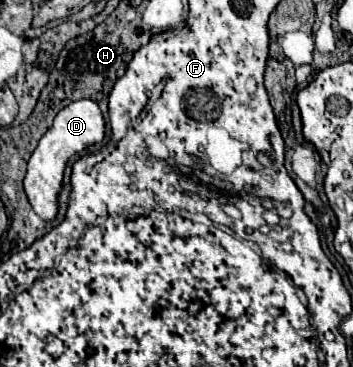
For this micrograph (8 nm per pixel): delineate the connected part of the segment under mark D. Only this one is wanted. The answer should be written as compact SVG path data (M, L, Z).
M77 100L65 106L57 116L53 126L45 132L45 136L39 140L29 164L27 164L27 176L25 176L25 192L33 206L33 212L39 214L43 220L53 220L57 214L57 194L61 190L63 172L67 166L67 160L85 150L91 144L101 142L105 136L105 120L103 114L93 100Z

